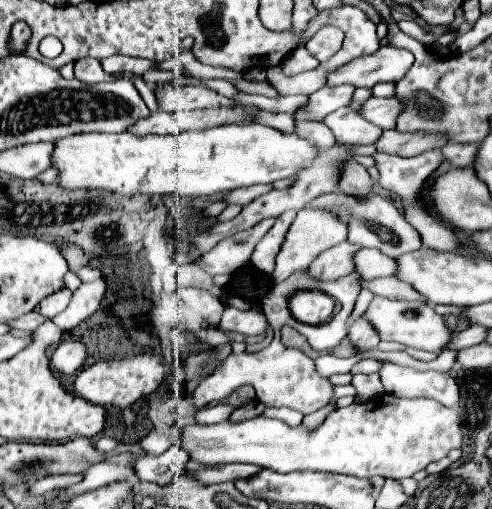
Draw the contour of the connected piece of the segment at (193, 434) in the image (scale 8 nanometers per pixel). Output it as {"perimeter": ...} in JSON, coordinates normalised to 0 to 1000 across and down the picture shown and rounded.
{"perimeter":[[[768,776],[740,792],[715,792],[707,800],[679,804],[642,843],[622,843],[618,835],[589,839],[577,827],[545,819],[516,819],[488,831],[455,827],[443,835],[382,835],[370,843],[370,878],[394,906],[407,910],[516,910],[565,929],[654,925],[780,941],[837,937],[866,914],[911,898],[919,882],[935,882],[939,862],[939,823],[927,804],[902,800],[898,792],[866,780],[825,784],[805,776]]]}

